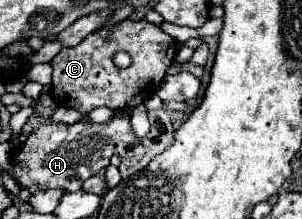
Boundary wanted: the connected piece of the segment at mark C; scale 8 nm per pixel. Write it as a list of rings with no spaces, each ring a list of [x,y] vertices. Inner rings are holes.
[[[125,19],[121,23],[101,27],[99,31],[87,35],[75,47],[63,47],[55,59],[51,61],[53,67],[53,81],[51,81],[51,95],[57,105],[65,105],[77,109],[83,119],[89,119],[89,113],[95,107],[109,107],[113,111],[129,111],[159,89],[165,79],[167,69],[173,65],[177,51],[177,41],[163,33],[157,25],[141,19]],[[125,51],[131,55],[131,65],[127,69],[119,69],[113,63],[115,53]]]

